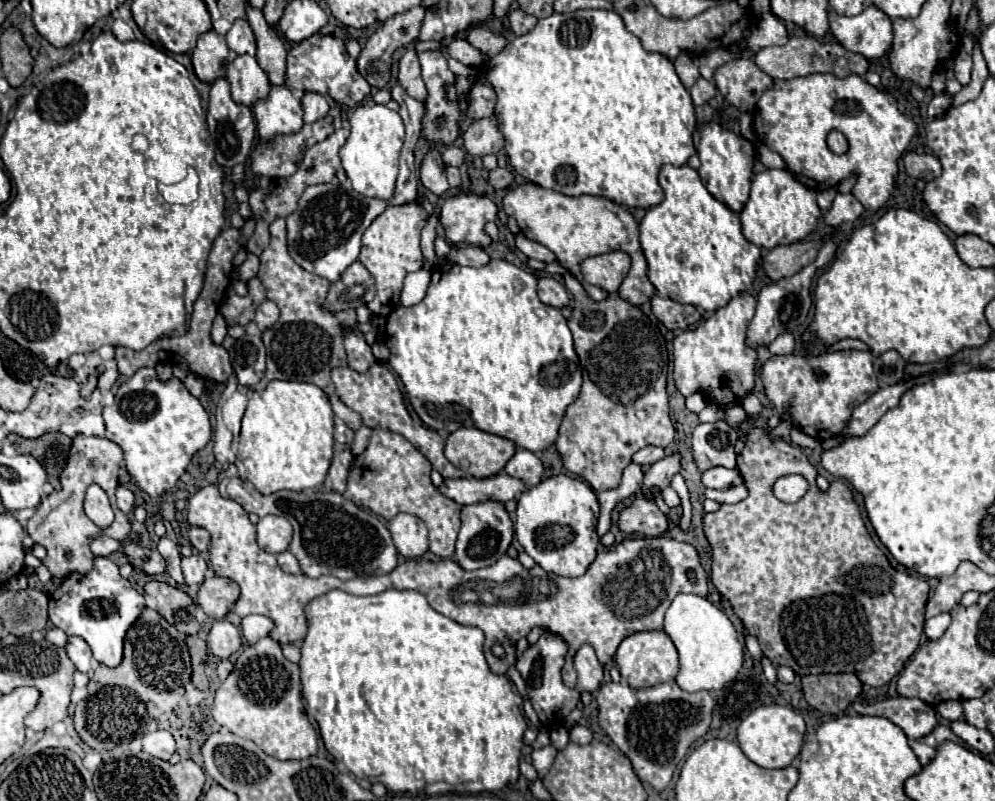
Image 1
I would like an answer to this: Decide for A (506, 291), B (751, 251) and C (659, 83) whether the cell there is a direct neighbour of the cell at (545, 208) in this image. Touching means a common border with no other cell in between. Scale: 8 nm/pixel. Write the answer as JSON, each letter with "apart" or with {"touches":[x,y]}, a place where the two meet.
{"A":"apart","B":{"touches":[645,260]},"C":{"touches":[579,195]}}

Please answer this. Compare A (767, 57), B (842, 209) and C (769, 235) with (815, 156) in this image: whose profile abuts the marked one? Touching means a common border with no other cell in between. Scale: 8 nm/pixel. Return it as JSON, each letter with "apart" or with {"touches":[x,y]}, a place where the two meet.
{"A":{"touches":[821,73]},"B":{"touches":[858,200]},"C":{"touches":[800,181]}}

